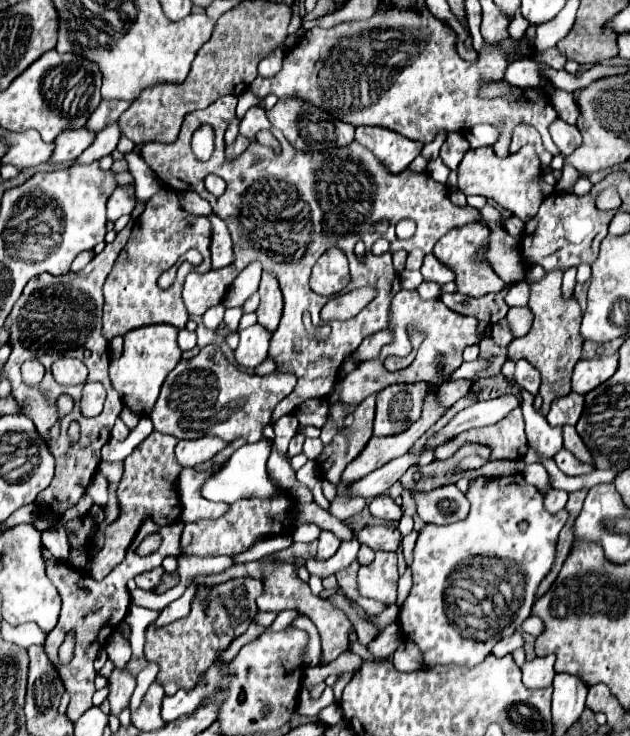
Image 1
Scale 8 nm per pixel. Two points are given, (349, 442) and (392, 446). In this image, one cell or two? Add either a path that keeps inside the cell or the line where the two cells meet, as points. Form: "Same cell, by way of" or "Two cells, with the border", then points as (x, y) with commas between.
Two cells, with the border (339, 484), (343, 470), (362, 452), (362, 449), (364, 449), (366, 443), (368, 443), (368, 441), (373, 436)

